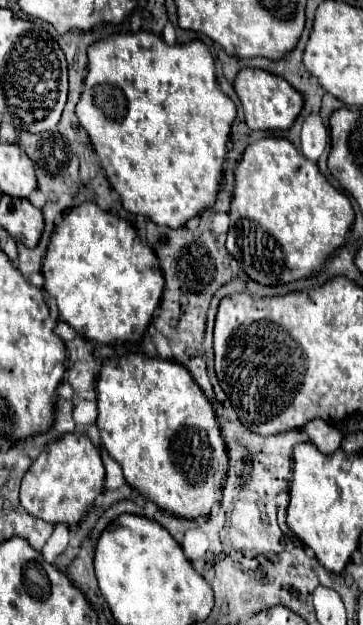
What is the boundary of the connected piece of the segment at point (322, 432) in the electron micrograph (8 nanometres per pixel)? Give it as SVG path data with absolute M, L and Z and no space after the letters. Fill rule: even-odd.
M311 419L303 429L309 435L311 443L325 454L336 451L342 441L342 435L338 428L323 419Z

